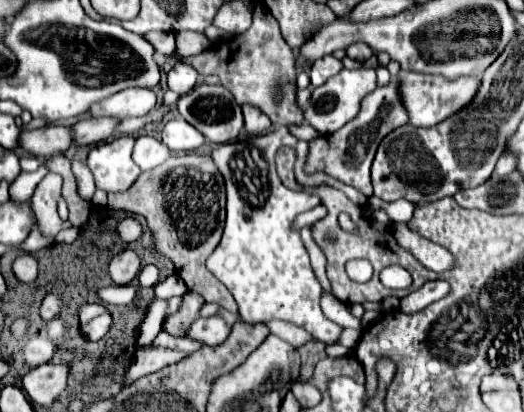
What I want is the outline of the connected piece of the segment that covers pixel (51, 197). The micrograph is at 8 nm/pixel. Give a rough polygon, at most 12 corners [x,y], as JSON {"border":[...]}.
{"border":[[48,173],[30,199],[42,233],[72,227],[58,217],[62,177]]}

